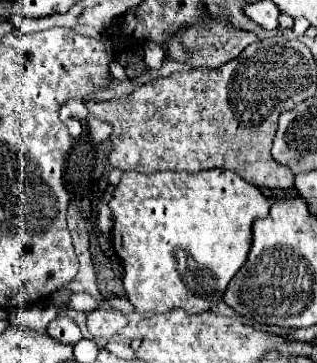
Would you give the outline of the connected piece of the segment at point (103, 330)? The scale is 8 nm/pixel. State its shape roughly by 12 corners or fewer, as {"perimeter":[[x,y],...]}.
{"perimeter":[[91,311],[89,333],[103,341],[119,333],[127,319],[119,311]]}

